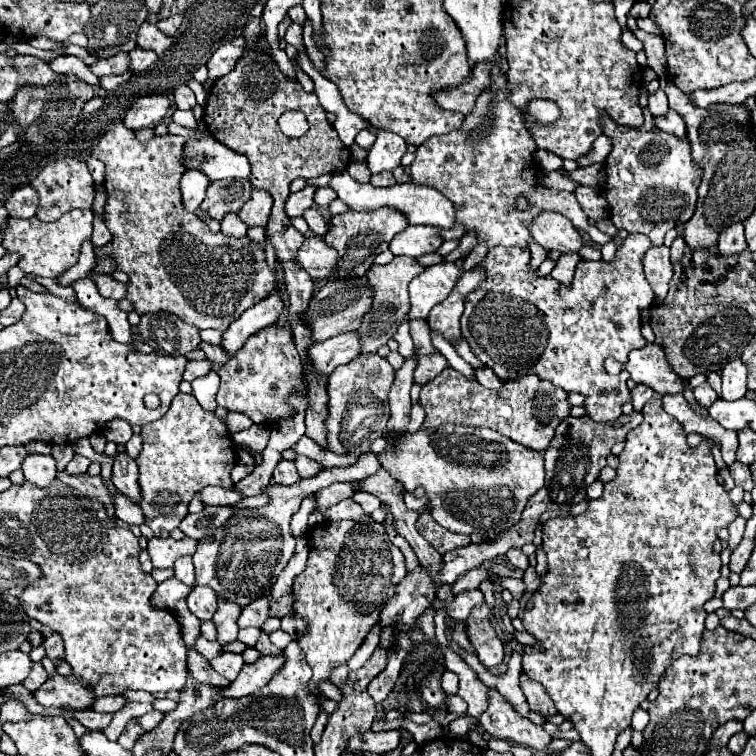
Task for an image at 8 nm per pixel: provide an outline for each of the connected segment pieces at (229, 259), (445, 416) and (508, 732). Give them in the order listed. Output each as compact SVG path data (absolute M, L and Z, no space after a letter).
M122 123L106 131L90 155L106 165L104 189L106 189L106 207L104 221L112 233L112 241L102 247L94 247L96 259L112 257L116 269L128 275L126 299L134 305L138 315L166 311L198 329L218 329L226 331L232 321L236 321L246 309L254 307L276 287L276 271L270 269L264 261L264 251L258 249L248 237L236 239L224 233L212 233L196 213L182 209L180 201L180 177L186 171L180 163L184 137L180 135L162 135L146 143L136 141L134 131L126 129Z
M446 367L420 391L420 405L426 411L422 425L426 429L436 429L446 423L488 427L520 445L526 445L528 449L542 453L554 439L554 431L560 421L570 413L566 395L568 393L564 389L558 389L548 381L538 381L538 377L522 377L522 381L508 381L498 393L494 393L478 385L476 381L462 377L452 367Z
M494 687L488 691L488 701L488 709L480 715L480 725L490 735L546 753L546 745L552 737L540 725L518 715L512 703L508 703Z

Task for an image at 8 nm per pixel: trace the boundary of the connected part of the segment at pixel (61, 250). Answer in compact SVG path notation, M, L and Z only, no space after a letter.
M72 209L64 213L58 221L44 223L36 217L32 219L8 219L8 227L2 235L2 247L6 253L18 253L20 261L16 263L24 273L32 273L38 277L58 277L62 271L72 267L78 257L82 243L92 235L92 211Z

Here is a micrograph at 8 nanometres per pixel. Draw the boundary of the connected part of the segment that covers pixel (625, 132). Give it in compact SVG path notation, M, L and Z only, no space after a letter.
M602 115L604 133L612 139L612 151L606 157L606 185L604 193L608 203L612 205L610 219L618 229L626 229L628 233L644 233L650 237L652 245L662 245L664 235L674 229L682 227L688 221L696 207L696 189L700 185L702 171L692 161L690 143L686 139L670 137L670 133L662 133L660 129L652 129L648 133L640 133L632 127L616 125L608 115Z

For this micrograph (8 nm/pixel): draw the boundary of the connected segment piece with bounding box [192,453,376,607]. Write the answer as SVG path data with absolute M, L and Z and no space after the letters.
M364 453L350 467L322 469L316 477L302 479L298 485L270 485L266 489L272 499L268 505L258 509L236 509L234 517L230 517L230 521L226 521L226 525L222 525L214 537L198 541L196 553L192 555L196 567L196 585L210 585L218 597L240 607L246 607L258 597L266 595L294 553L296 541L290 535L290 517L296 513L300 501L310 493L332 485L334 481L358 481L372 475L374 471L374 455Z

